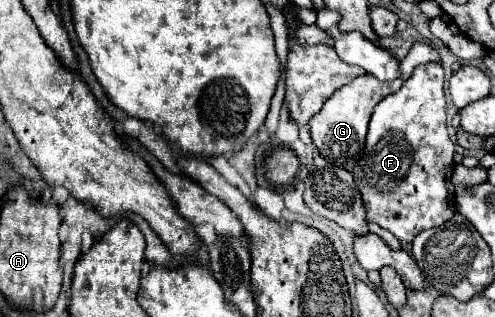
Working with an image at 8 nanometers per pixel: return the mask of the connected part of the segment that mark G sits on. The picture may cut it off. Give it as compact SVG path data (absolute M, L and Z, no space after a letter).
M416 42L408 56L404 60L400 60L402 66L402 74L396 80L390 82L380 82L376 80L372 74L364 74L358 76L356 80L352 80L352 84L346 84L344 88L338 89L326 102L324 108L312 116L312 122L308 122L310 128L310 136L314 146L318 148L320 156L328 162L328 164L336 164L338 168L348 168L350 172L356 166L356 160L360 160L364 156L364 144L366 144L366 132L368 132L368 120L372 116L374 106L386 98L388 94L394 94L400 90L400 86L410 78L412 70L420 64L426 62L440 62L440 54L438 50L434 50L432 46L424 44L424 42Z

